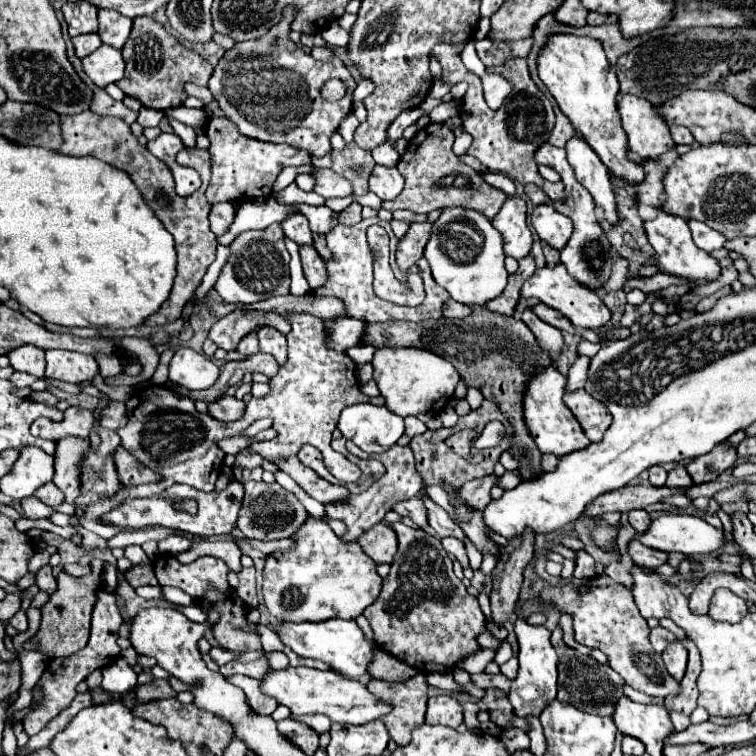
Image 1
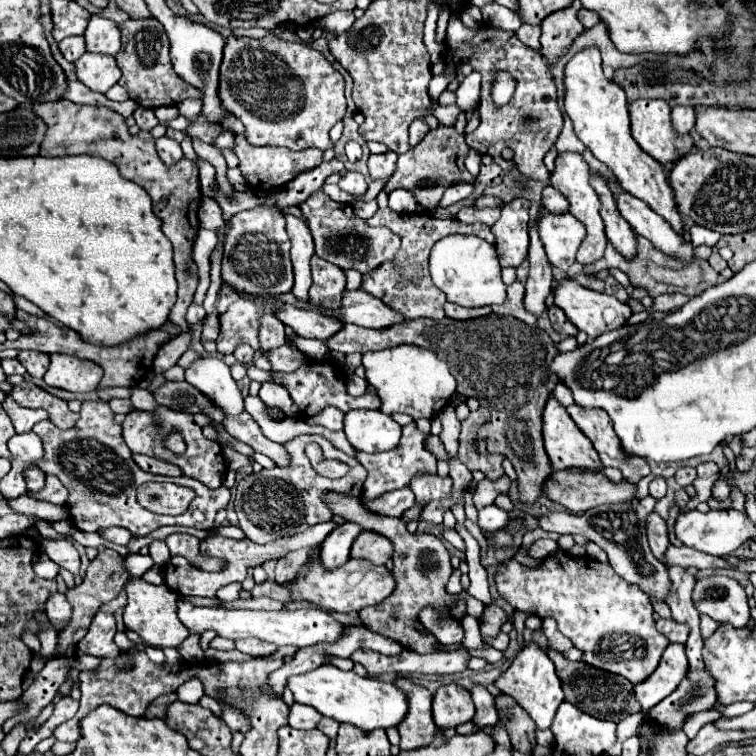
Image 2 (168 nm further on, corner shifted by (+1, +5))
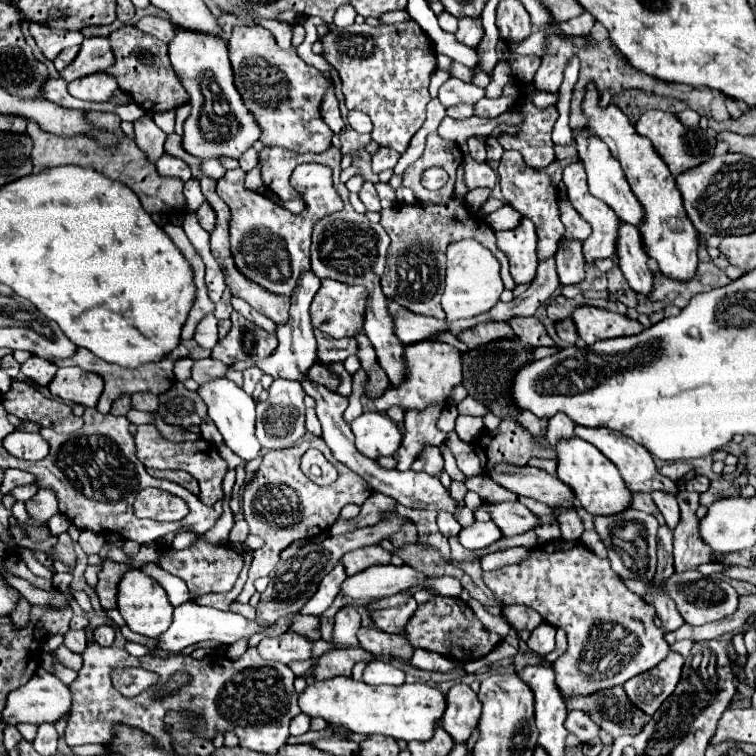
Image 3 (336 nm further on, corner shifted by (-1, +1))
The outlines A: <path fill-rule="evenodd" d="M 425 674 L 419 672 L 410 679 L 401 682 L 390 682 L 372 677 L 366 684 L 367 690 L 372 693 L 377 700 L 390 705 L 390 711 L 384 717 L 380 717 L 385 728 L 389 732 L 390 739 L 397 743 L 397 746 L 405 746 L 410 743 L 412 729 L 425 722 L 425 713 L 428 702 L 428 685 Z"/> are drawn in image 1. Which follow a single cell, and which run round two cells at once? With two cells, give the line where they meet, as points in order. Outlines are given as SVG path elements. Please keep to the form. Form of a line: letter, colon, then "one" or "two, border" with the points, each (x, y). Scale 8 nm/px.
A: one

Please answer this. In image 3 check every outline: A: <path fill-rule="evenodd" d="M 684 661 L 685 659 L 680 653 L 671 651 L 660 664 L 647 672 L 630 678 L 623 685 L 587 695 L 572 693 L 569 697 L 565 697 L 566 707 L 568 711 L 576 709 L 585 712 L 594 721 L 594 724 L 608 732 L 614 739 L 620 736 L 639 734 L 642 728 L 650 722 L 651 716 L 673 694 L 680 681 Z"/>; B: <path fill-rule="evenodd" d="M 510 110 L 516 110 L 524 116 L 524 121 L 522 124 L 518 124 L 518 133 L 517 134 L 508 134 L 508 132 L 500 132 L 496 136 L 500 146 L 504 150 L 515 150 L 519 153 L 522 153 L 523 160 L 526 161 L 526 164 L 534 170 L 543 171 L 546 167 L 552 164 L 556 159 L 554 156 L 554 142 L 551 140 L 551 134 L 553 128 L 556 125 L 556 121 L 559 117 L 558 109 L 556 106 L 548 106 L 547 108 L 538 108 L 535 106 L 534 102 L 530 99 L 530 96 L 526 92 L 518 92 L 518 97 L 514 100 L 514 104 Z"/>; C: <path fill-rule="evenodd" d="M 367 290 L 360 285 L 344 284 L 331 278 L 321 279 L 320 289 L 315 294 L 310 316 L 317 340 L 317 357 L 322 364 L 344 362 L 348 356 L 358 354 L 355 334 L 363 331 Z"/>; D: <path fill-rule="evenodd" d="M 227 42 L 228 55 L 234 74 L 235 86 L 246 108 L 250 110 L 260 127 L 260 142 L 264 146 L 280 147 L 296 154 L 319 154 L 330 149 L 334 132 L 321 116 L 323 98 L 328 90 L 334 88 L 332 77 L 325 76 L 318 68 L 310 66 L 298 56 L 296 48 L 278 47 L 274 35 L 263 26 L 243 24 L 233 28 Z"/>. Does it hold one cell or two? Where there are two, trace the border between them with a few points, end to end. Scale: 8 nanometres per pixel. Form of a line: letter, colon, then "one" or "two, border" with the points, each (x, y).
A: two, border (623, 685), (626, 696), (650, 717)
B: one
C: two, border (315, 330), (318, 329), (336, 338), (350, 335), (353, 337)
D: one

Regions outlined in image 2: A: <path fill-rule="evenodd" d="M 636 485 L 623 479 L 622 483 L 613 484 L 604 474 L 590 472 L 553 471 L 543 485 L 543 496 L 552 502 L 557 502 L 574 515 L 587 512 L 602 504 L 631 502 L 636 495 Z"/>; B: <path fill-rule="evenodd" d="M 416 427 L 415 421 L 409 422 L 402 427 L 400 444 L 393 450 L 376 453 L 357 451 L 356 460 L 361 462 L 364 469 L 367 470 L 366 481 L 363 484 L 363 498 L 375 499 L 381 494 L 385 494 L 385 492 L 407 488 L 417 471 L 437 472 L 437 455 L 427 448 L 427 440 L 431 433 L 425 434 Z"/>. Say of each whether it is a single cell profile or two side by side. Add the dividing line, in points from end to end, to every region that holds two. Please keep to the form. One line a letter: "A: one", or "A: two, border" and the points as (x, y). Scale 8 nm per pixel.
A: one
B: one

